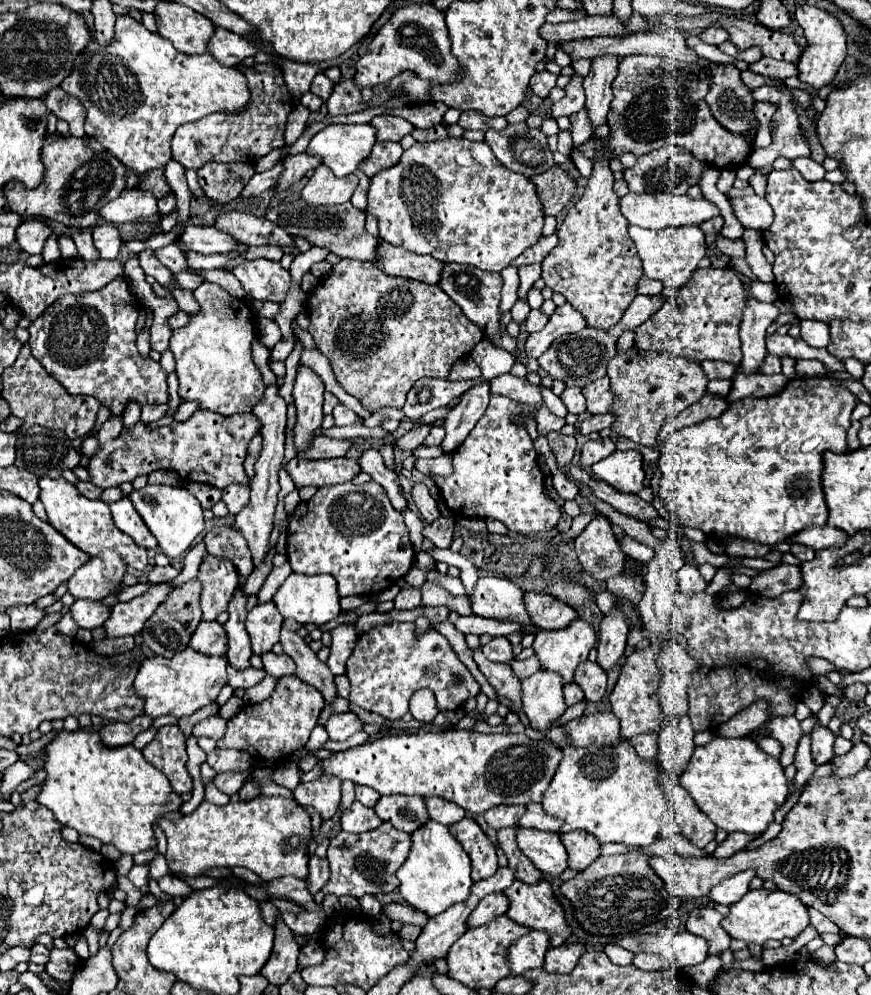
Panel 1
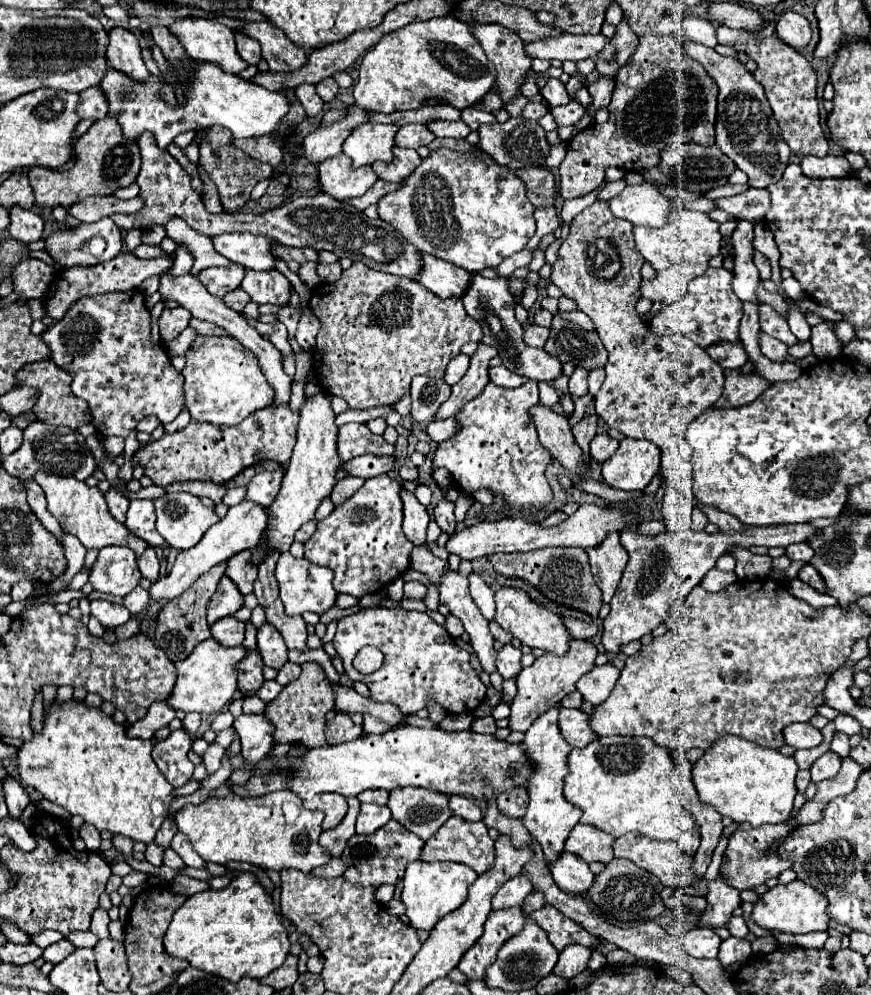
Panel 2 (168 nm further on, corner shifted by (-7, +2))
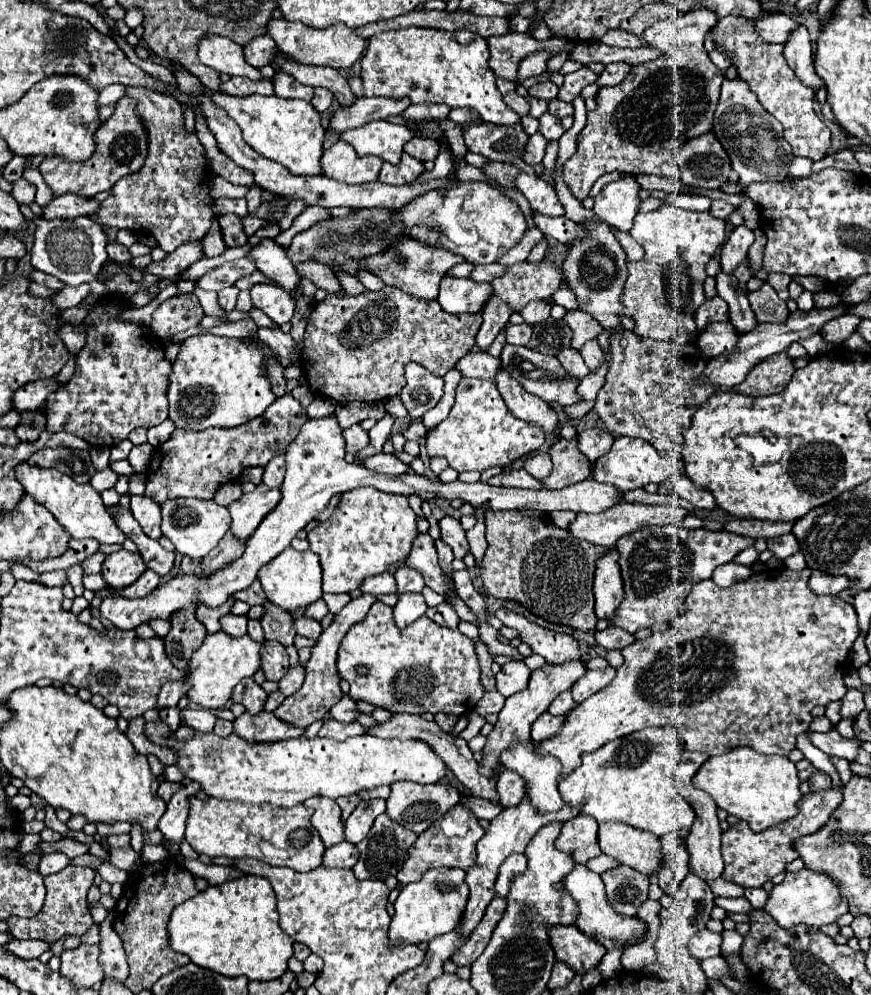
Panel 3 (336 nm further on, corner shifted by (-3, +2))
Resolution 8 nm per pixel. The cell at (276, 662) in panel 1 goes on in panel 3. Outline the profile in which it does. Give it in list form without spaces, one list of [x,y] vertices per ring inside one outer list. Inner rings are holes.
[[[294,666],[280,680],[280,692],[284,696],[292,696],[292,694],[296,694],[296,690],[300,690],[302,684],[304,684],[304,668],[302,666]]]

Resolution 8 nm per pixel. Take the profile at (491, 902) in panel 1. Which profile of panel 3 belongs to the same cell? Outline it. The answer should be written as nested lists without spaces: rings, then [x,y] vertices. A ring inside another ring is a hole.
[[[512,854],[502,862],[502,866],[498,870],[498,878],[496,878],[496,894],[498,896],[504,898],[508,894],[512,880],[526,870],[526,860],[528,860],[526,854]]]

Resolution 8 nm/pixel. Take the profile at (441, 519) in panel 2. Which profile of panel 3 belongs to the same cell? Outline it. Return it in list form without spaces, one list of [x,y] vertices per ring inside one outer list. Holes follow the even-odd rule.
[[[444,516],[440,520],[440,528],[442,528],[442,540],[454,550],[454,558],[464,558],[470,552],[470,546],[460,522],[450,516]]]

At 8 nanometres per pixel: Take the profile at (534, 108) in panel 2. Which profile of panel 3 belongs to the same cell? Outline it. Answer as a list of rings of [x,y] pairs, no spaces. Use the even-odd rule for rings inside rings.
[[[508,92],[508,94],[504,94],[504,102],[506,102],[508,108],[512,108],[516,114],[520,114],[520,116],[526,116],[526,114],[528,114],[528,102],[526,102],[526,98],[522,98],[520,94]]]

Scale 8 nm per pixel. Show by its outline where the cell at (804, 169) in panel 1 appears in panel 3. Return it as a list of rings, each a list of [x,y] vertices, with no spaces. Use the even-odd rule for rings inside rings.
[[[794,157],[792,166],[790,166],[790,170],[788,170],[788,178],[806,178],[806,176],[810,176],[812,164],[814,164],[814,162],[808,160],[808,158]]]

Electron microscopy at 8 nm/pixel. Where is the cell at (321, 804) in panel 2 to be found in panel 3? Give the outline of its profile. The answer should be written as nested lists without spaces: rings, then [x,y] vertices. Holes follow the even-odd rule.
[[[310,798],[304,804],[314,810],[310,822],[318,830],[326,848],[344,840],[344,824],[340,818],[342,810],[332,798]]]

